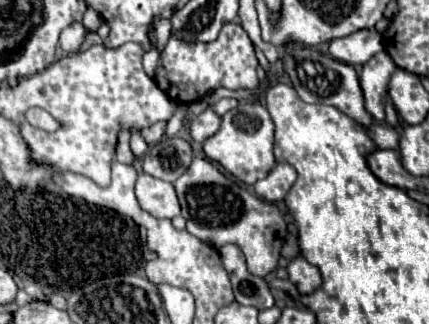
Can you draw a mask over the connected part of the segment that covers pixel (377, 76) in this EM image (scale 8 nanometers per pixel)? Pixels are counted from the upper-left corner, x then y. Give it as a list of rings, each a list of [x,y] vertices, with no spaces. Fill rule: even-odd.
[[[386,52],[374,54],[364,66],[360,74],[360,86],[364,90],[364,100],[368,112],[374,116],[376,122],[384,122],[384,98],[386,88],[396,64],[390,60]]]

